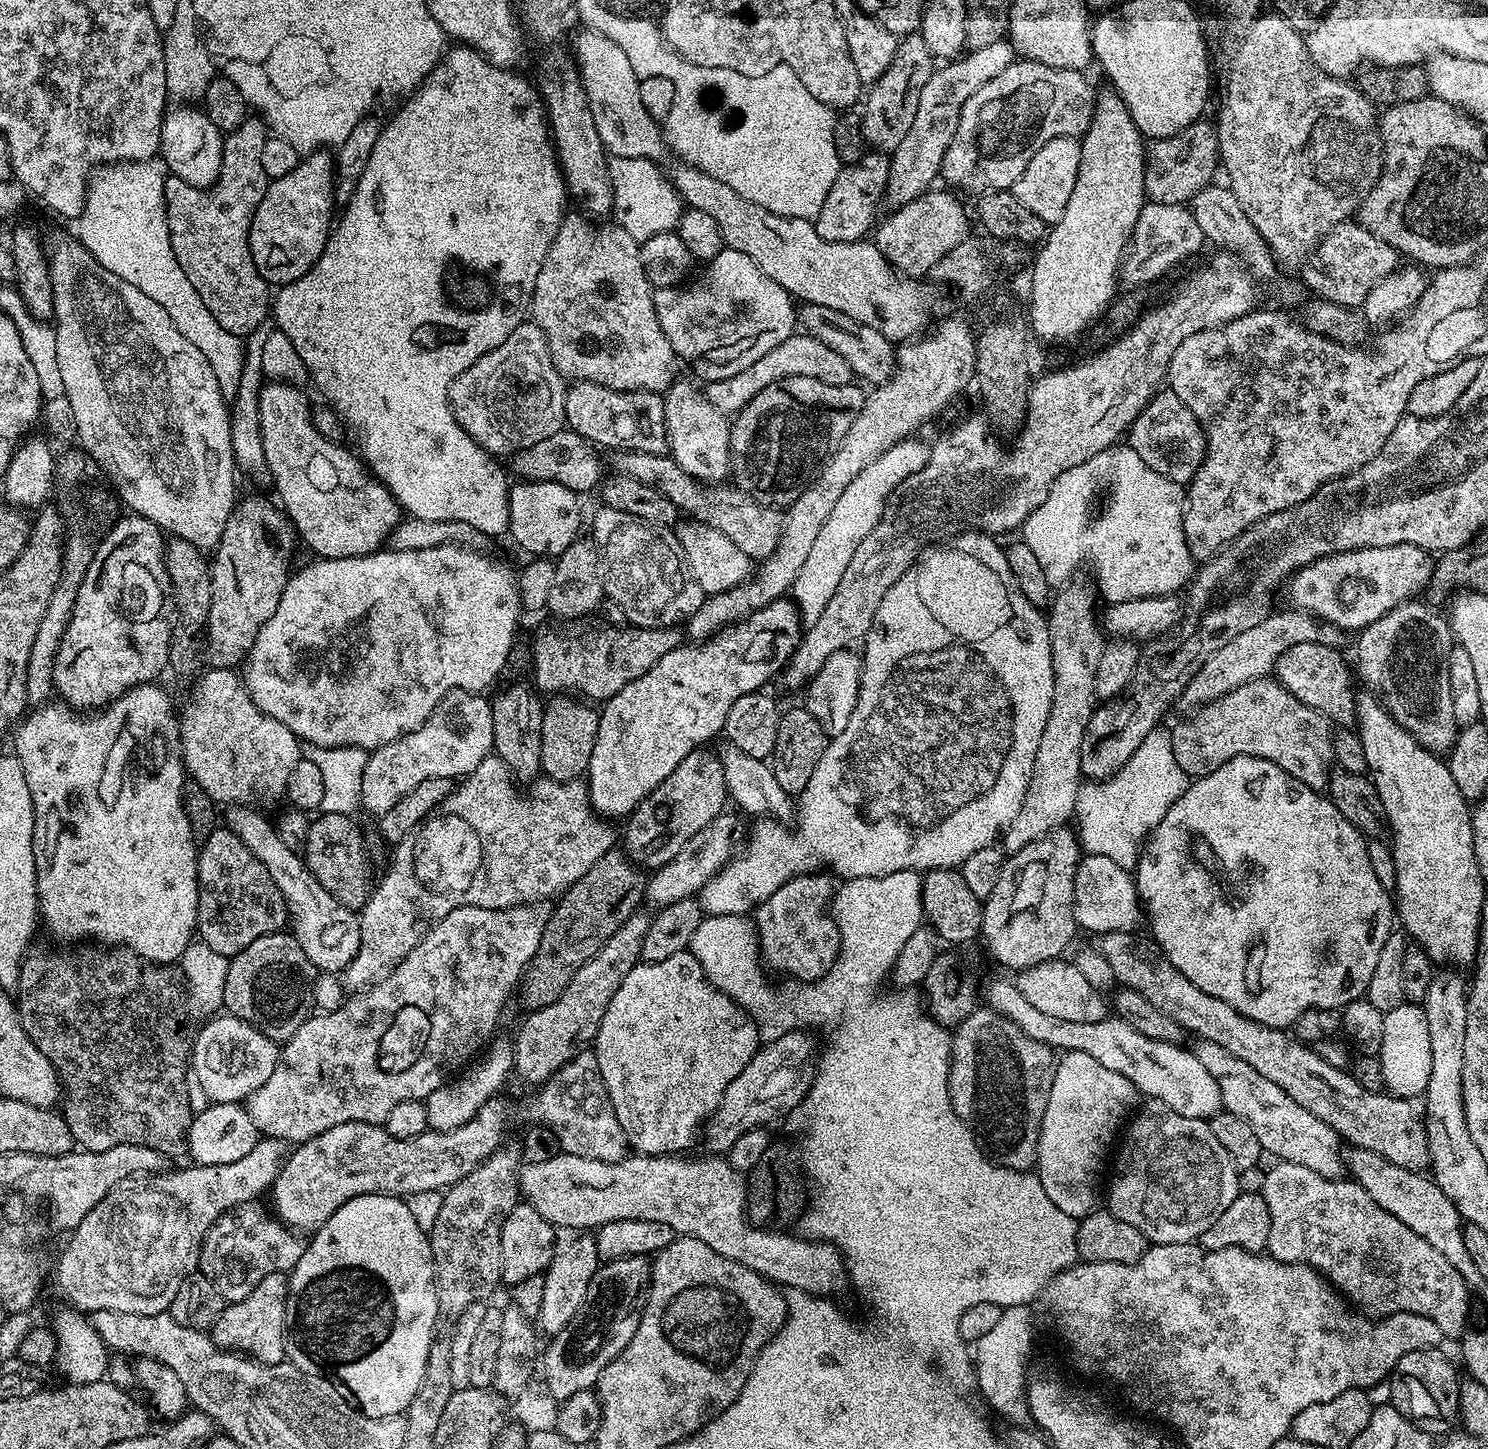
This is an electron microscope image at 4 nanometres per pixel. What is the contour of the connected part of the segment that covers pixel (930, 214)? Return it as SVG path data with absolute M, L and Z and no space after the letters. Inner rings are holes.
M929 190L926 192L923 192L921 196L918 198L914 198L910 202L906 202L901 206L901 208L889 211L887 214L889 215L888 217L881 219L879 223L875 225L874 228L874 243L878 246L878 250L885 256L889 262L891 262L893 268L896 269L897 272L905 275L905 276L910 276L913 278L920 278L923 277L923 272L924 275L931 273L932 267L936 265L938 262L942 262L942 258L946 258L946 254L950 254L950 250L954 250L954 246L958 246L962 241L969 239L970 232L968 232L968 214L970 218L970 212L968 209L968 212L966 209L963 208L962 205L959 204L958 201L955 200L954 197L951 196L953 193L951 191L948 192L936 192L937 190Z

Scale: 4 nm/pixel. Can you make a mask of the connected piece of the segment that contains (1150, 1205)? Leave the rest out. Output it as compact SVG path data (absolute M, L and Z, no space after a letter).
M1148 1100L1146 1106L1148 1108L1142 1109L1143 1107L1141 1107L1127 1121L1126 1127L1122 1132L1122 1139L1115 1149L1114 1163L1110 1168L1112 1185L1109 1188L1107 1185L1106 1188L1106 1200L1108 1196L1106 1208L1107 1211L1114 1214L1114 1218L1122 1218L1122 1222L1130 1222L1130 1226L1134 1226L1134 1230L1141 1232L1152 1244L1191 1244L1199 1241L1200 1235L1210 1226L1214 1226L1218 1214L1222 1214L1222 1210L1226 1210L1226 1206L1230 1206L1230 1202L1234 1202L1234 1198L1240 1195L1242 1191L1242 1185L1240 1185L1241 1173L1238 1171L1236 1163L1230 1158L1230 1154L1226 1154L1226 1150L1222 1150L1222 1142L1218 1142L1218 1138L1214 1138L1214 1130L1210 1130L1208 1120L1186 1118L1182 1114L1170 1110L1170 1106L1166 1106L1161 1100Z

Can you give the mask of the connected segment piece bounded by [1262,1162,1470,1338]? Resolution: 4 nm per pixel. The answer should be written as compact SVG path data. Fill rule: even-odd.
M1283 1162L1273 1164L1276 1165L1265 1174L1264 1188L1262 1187L1266 1210L1270 1212L1270 1238L1266 1249L1267 1255L1282 1261L1284 1264L1306 1264L1309 1268L1316 1269L1341 1297L1347 1298L1349 1296L1353 1300L1353 1302L1351 1301L1353 1305L1361 1304L1362 1307L1369 1308L1369 1310L1364 1309L1369 1313L1379 1314L1381 1317L1392 1316L1396 1312L1409 1312L1410 1314L1425 1316L1438 1322L1438 1326L1448 1338L1459 1337L1465 1331L1466 1325L1469 1323L1467 1320L1470 1289L1466 1286L1462 1274L1458 1274L1458 1270L1454 1266L1450 1266L1450 1262L1446 1262L1446 1258L1442 1258L1442 1254L1438 1254L1438 1250L1434 1250L1434 1246L1430 1246L1430 1242L1426 1242L1426 1238L1414 1234L1414 1230L1410 1230L1410 1226L1406 1226L1406 1222L1400 1222L1394 1214L1390 1214L1382 1206L1378 1206L1378 1202L1374 1202L1374 1198L1370 1198L1370 1194L1366 1194L1366 1190L1362 1190L1362 1186L1351 1178L1327 1180L1322 1178L1322 1174L1314 1174L1314 1170L1306 1170L1306 1166Z

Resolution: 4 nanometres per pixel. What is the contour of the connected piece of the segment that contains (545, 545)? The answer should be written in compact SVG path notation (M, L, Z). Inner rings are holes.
M517 481L509 487L508 526L515 542L536 558L557 558L579 537L577 495L554 482Z

